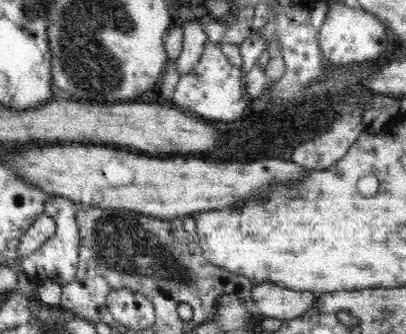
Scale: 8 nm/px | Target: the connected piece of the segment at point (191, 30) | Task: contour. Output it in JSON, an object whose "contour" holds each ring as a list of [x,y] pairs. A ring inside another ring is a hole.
{"contour":[[[198,20],[186,22],[182,30],[184,31],[183,49],[180,57],[175,60],[180,78],[198,66],[200,56],[204,54],[204,46],[207,44],[205,26],[202,26]]]}

